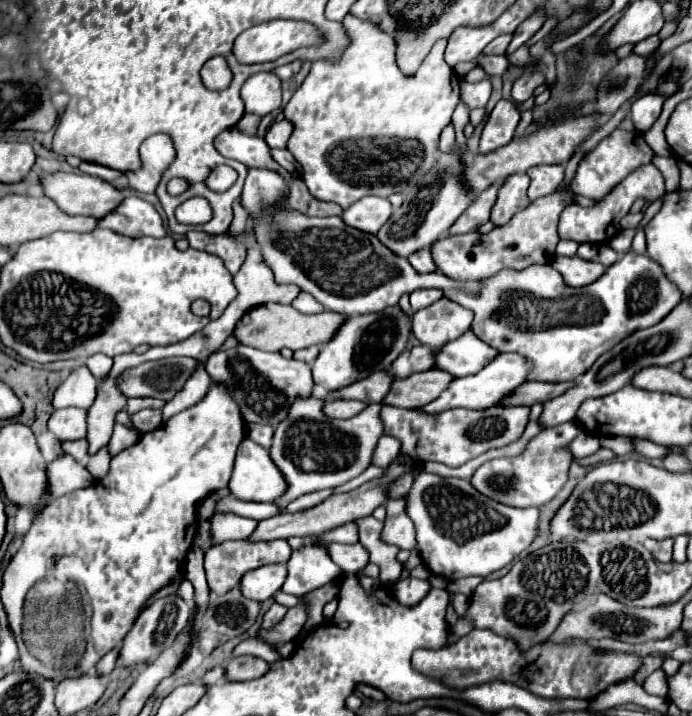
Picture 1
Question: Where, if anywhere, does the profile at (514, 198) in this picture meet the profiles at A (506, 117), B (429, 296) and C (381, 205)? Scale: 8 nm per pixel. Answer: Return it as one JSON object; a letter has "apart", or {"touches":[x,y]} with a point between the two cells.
{"A":"apart","B":"apart","C":"apart"}

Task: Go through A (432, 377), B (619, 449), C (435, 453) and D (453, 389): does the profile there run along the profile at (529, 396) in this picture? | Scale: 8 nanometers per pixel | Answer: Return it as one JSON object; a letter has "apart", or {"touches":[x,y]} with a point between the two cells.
{"A":"apart","B":"apart","C":{"touches":[513,406]},"D":{"touches":[511,392]}}

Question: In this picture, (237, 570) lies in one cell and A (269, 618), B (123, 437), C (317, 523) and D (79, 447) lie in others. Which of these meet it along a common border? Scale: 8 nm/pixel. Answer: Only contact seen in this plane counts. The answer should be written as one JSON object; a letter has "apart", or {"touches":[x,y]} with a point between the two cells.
{"A":"apart","B":"apart","C":{"touches":[265,540]},"D":"apart"}

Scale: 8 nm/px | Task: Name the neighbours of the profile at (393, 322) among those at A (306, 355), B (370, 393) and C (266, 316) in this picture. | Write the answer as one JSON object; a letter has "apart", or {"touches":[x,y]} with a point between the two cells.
{"A":{"touches":[318,355]},"B":{"touches":[354,381]},"C":{"touches":[334,331]}}

